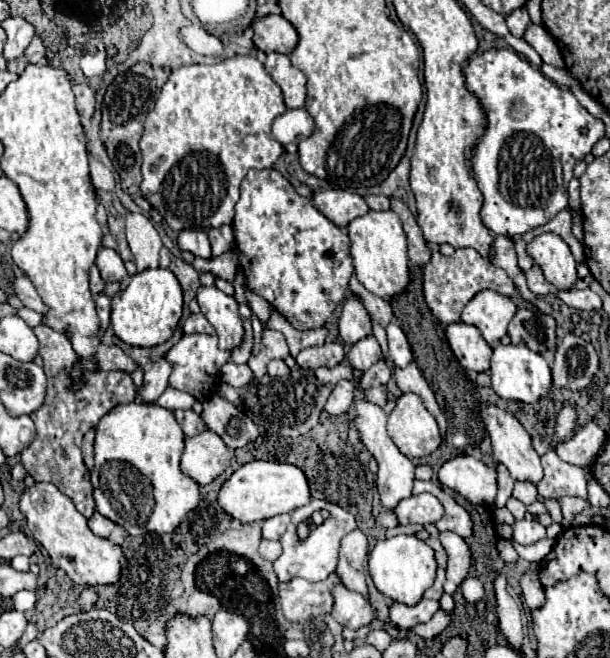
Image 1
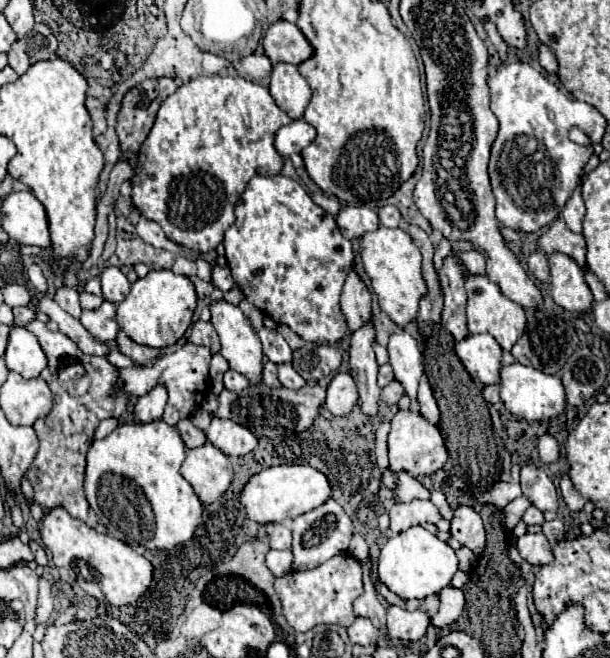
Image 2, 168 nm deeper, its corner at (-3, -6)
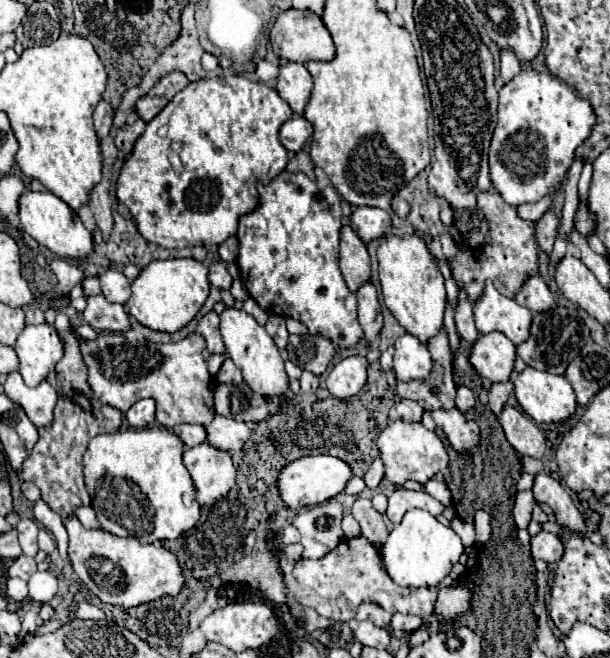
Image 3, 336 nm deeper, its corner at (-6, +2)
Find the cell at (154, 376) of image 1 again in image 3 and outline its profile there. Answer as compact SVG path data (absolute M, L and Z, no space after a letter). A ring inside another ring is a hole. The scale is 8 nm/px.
M138 400L136 404L130 406L130 410L126 412L126 420L130 424L130 428L146 428L154 424L154 410L156 404L154 400Z

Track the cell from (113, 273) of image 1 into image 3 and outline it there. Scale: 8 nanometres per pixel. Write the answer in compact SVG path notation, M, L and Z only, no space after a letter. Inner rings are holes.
M108 268L102 276L100 276L100 284L102 284L102 294L108 302L112 304L126 304L130 298L130 282L128 278L116 270L116 268Z

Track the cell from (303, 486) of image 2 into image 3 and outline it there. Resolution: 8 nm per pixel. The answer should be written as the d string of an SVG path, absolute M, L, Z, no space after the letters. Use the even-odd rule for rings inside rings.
M308 456L308 458L300 458L296 462L290 462L282 470L278 488L280 488L282 500L288 504L288 508L298 510L304 506L328 502L330 498L338 496L340 492L344 492L350 478L352 478L352 470L344 460L334 458L334 456Z

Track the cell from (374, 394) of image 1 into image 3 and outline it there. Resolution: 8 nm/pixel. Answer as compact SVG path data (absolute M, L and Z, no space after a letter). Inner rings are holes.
M446 330L428 342L432 354L432 374L424 380L398 382L396 394L400 398L416 400L424 410L452 410L456 398L456 386L452 380L452 352L448 346Z

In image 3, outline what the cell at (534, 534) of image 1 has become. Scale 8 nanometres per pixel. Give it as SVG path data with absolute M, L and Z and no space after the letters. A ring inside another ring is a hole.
M542 530L538 536L532 538L532 558L534 560L544 560L548 564L554 564L562 558L562 554L564 554L564 544L558 536Z

